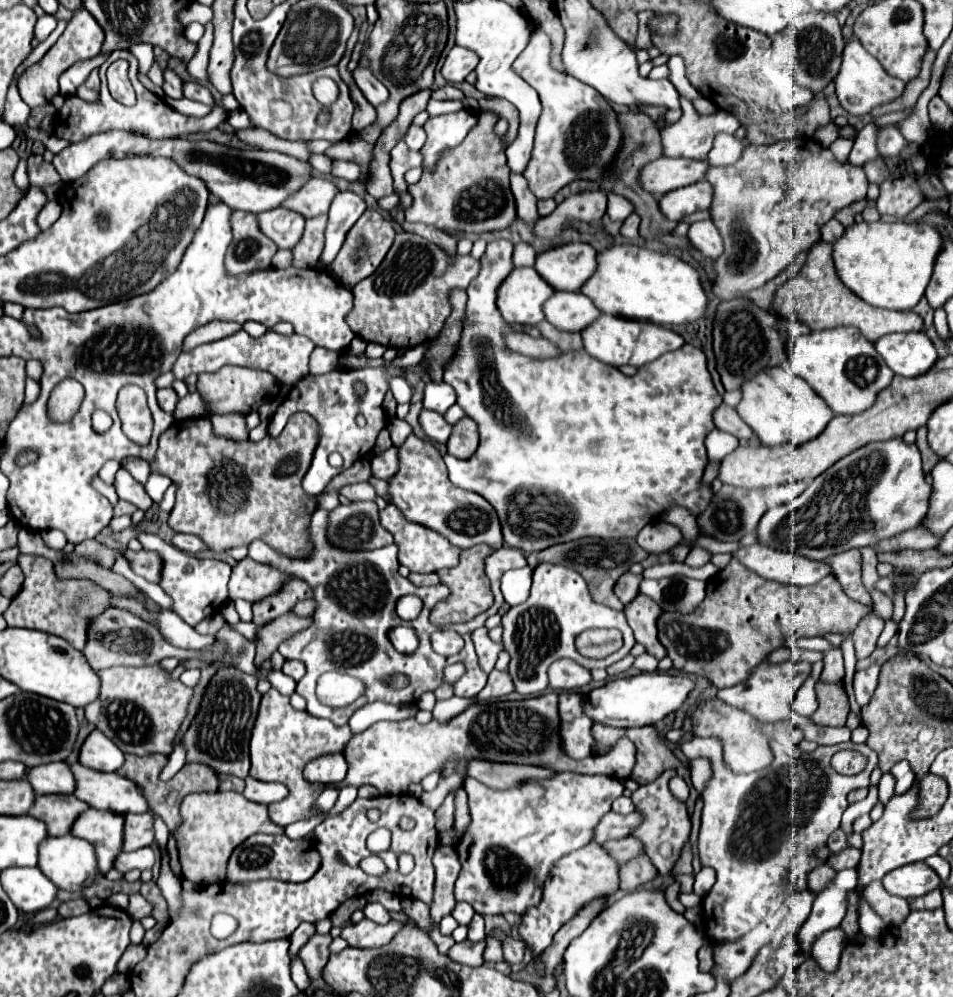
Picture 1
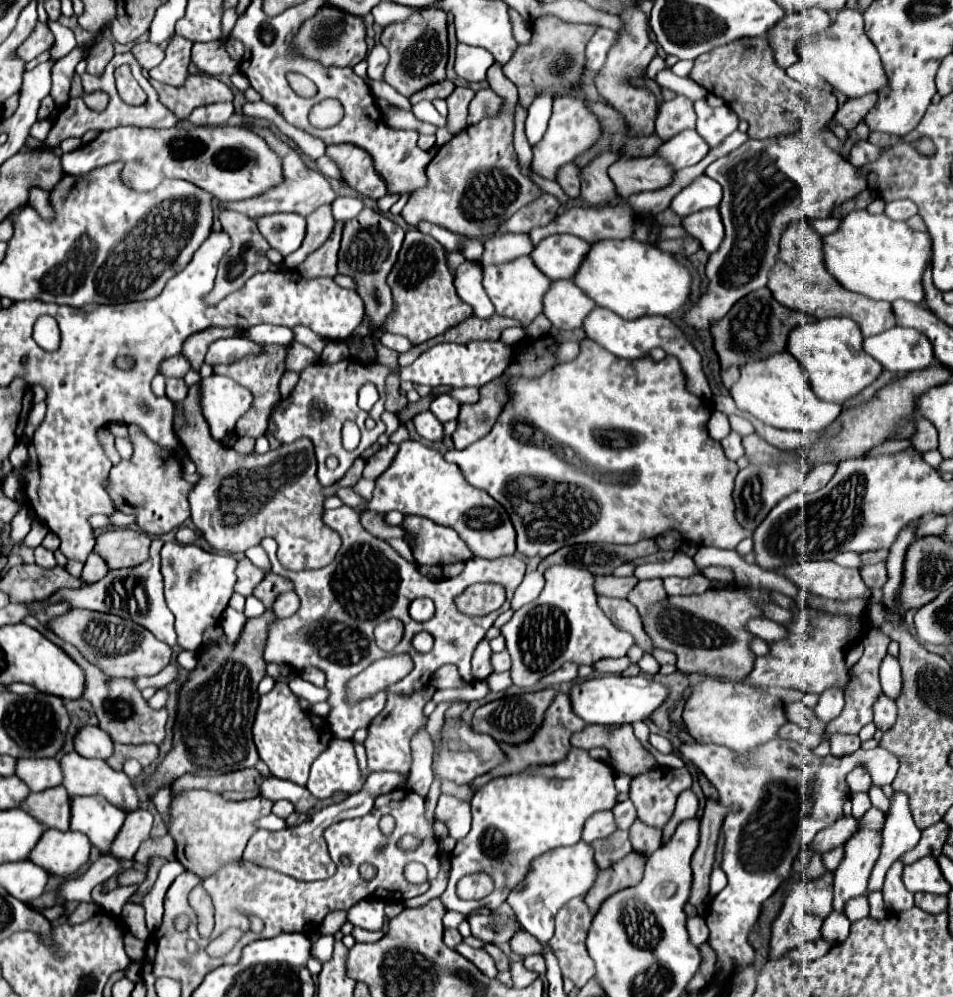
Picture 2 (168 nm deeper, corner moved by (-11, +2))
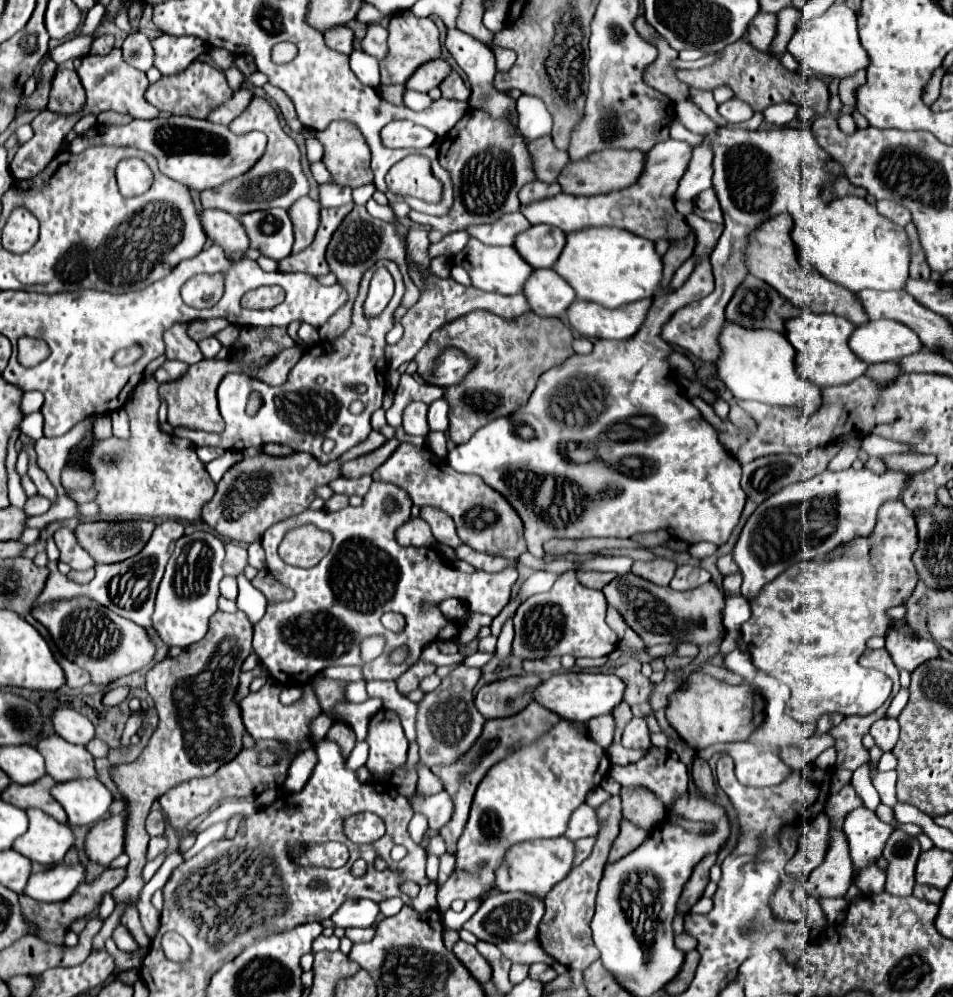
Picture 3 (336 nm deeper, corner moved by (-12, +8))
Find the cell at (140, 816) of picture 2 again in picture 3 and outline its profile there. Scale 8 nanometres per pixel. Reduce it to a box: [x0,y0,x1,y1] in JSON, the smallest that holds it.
[84,810,128,864]

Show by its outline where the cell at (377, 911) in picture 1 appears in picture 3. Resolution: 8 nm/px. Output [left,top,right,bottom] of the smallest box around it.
[332,898,380,928]

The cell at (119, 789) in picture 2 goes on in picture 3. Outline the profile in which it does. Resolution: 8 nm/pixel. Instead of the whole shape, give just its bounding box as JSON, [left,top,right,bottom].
[36,736,96,782]

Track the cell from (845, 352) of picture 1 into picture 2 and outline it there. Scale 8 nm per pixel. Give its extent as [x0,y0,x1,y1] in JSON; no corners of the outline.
[787,318,883,404]

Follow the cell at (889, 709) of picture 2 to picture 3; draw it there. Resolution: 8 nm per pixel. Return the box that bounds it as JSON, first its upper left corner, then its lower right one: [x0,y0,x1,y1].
[870,718,900,752]

